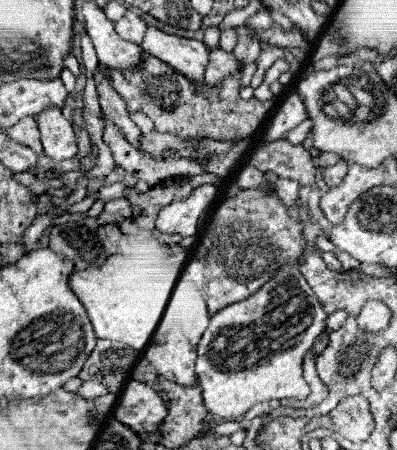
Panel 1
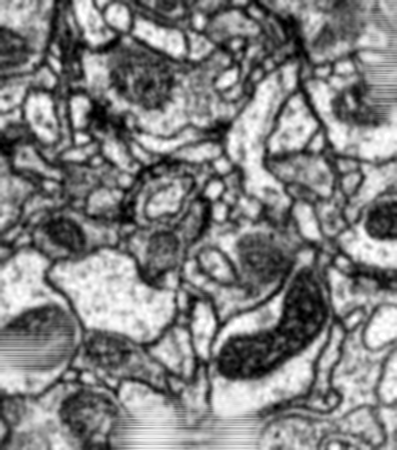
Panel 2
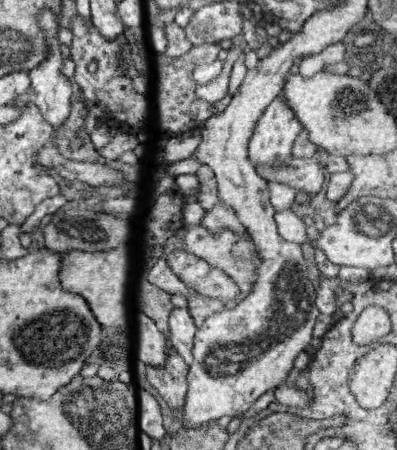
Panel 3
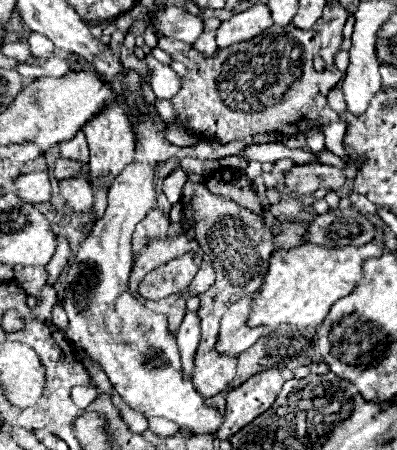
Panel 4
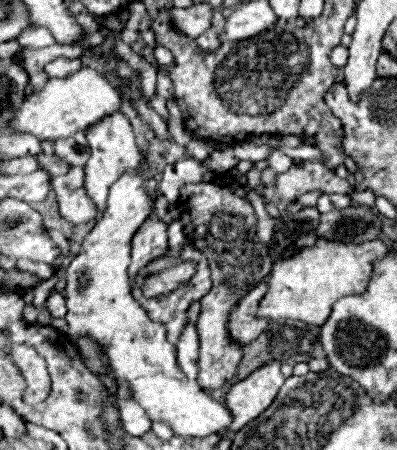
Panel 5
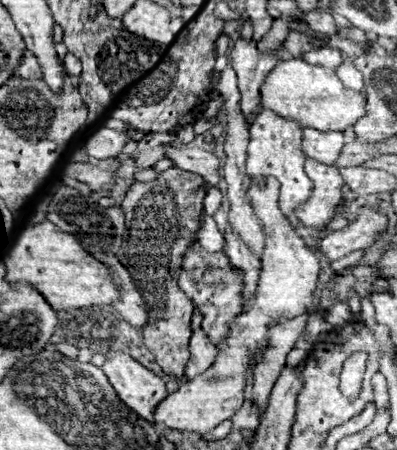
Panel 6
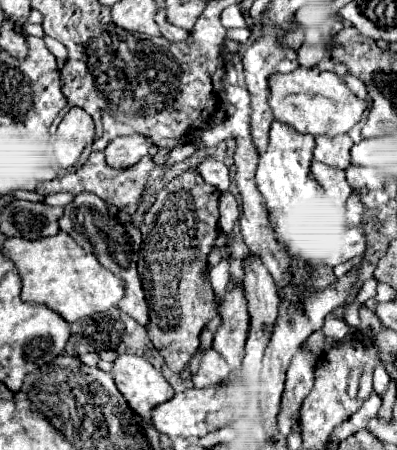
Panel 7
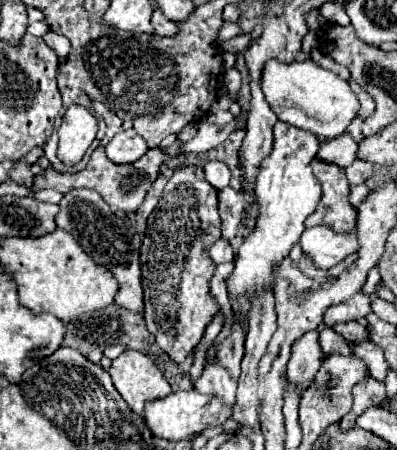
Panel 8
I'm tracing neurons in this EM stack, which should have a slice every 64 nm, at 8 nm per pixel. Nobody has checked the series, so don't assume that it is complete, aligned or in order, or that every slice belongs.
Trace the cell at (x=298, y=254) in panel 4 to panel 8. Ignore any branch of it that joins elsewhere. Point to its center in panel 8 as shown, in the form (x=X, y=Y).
(x=54, y=274)

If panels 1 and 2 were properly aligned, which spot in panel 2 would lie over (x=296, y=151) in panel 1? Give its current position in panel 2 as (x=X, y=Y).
(x=311, y=159)

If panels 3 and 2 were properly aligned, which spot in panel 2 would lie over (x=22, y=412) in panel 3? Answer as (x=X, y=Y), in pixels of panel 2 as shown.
(x=12, y=413)

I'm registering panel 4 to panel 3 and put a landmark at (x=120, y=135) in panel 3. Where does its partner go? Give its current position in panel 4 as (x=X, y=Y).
(x=299, y=136)

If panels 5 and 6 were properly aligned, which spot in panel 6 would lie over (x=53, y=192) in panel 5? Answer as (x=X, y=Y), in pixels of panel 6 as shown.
(x=337, y=188)

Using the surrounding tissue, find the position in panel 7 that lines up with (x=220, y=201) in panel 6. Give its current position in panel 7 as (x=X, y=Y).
(x=233, y=211)

